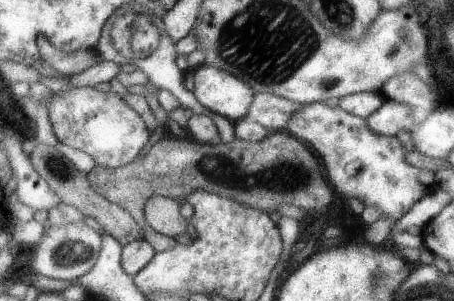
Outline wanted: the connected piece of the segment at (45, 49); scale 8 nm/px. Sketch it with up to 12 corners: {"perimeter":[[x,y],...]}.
{"perimeter":[[37,36],[42,61],[69,77],[96,64],[86,50],[57,50]]}

